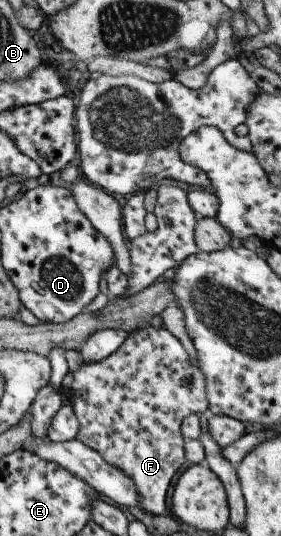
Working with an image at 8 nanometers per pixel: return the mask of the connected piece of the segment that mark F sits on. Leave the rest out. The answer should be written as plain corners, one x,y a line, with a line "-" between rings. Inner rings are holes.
147,328
129,333
117,351
101,362
85,365
73,374
71,406
79,419
80,432
76,439
99,453
107,463
125,471
131,477
139,493
139,503
153,516
169,514
167,490
173,476
187,462
184,453
184,438
181,427
185,417
192,414
209,413
209,401
205,386
205,375
190,359
190,355
166,328

